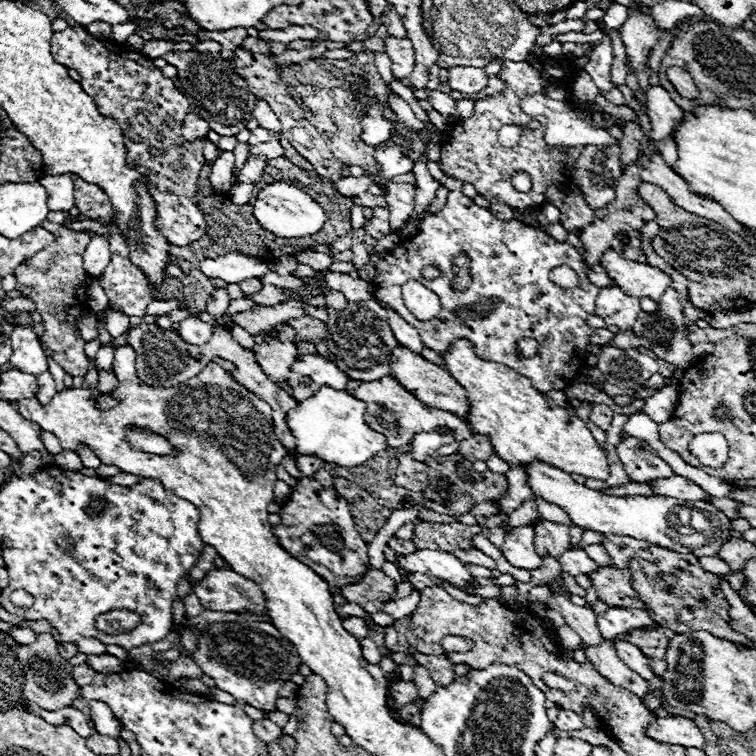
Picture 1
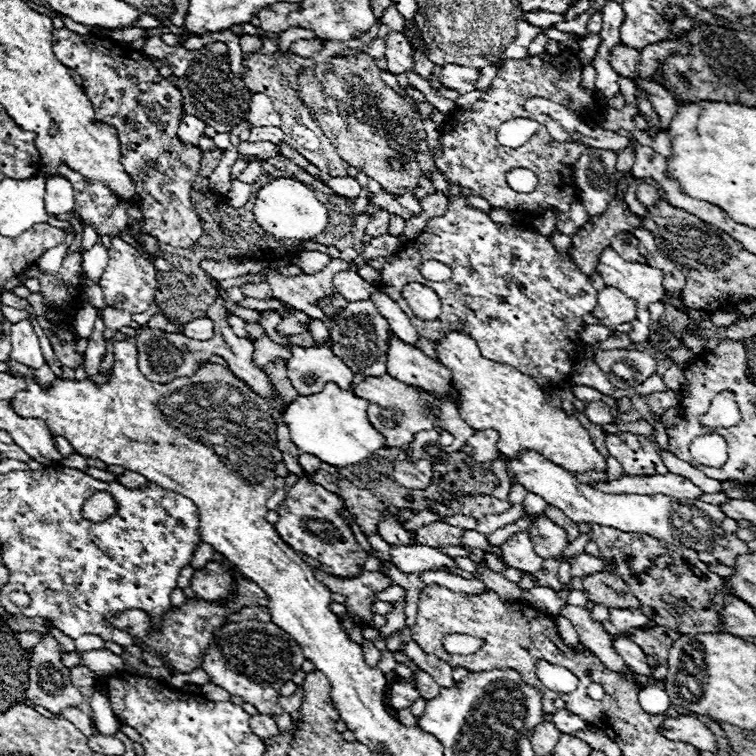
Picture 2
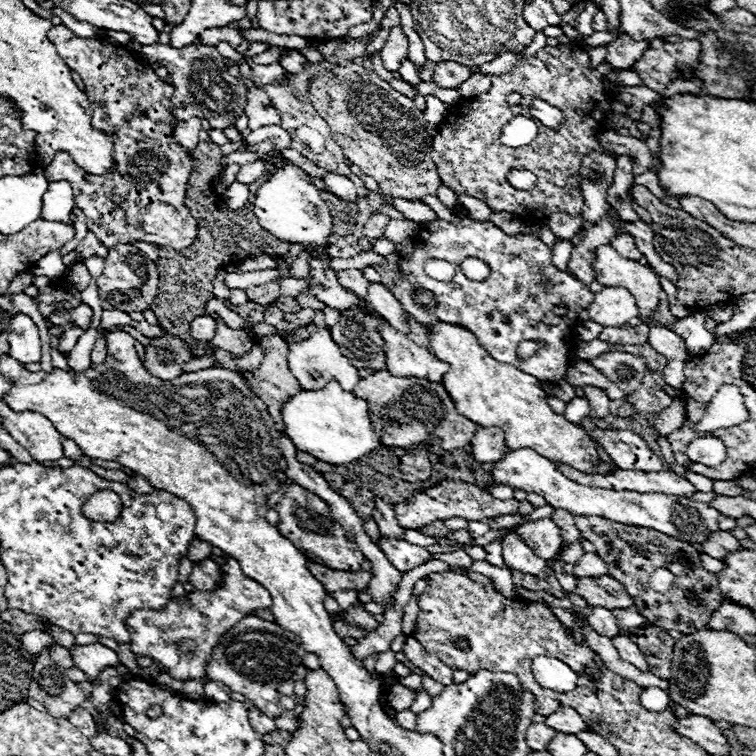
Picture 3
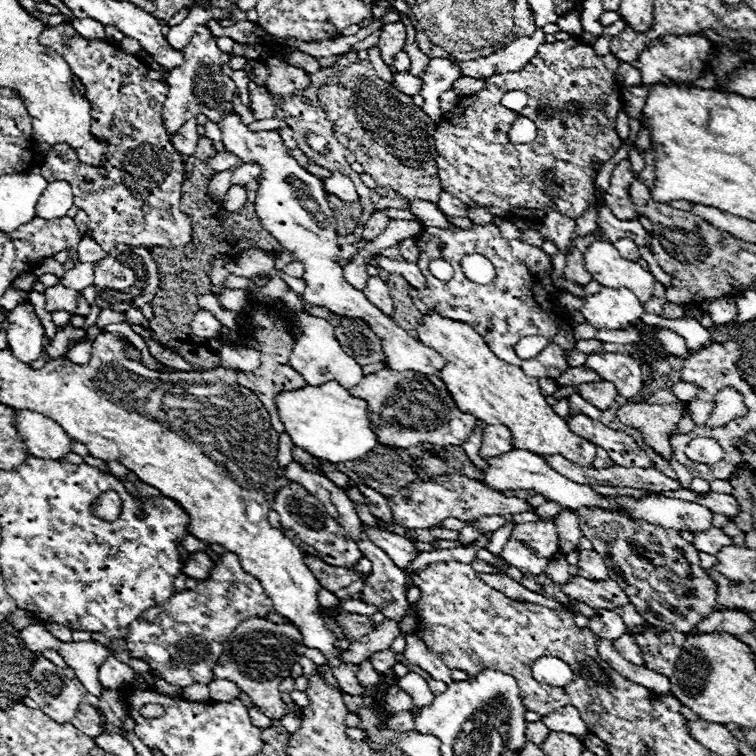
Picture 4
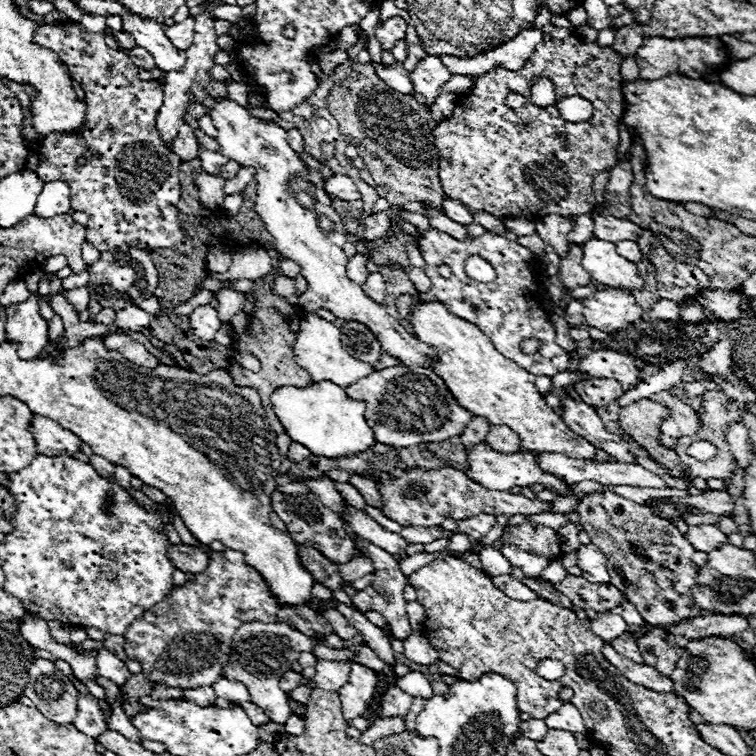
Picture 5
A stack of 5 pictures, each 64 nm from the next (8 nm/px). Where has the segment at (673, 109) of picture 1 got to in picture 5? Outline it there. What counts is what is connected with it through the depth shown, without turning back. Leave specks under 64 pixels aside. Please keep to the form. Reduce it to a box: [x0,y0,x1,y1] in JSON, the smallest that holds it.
[620,58,640,81]

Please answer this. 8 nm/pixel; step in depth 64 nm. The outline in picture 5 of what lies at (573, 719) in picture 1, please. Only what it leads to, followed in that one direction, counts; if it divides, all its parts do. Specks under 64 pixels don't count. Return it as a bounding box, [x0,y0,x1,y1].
[544,704,586,734]

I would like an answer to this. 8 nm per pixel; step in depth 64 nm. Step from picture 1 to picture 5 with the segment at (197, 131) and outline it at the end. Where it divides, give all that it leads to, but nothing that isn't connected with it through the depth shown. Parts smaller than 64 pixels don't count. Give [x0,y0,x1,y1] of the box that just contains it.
[172,124,198,160]

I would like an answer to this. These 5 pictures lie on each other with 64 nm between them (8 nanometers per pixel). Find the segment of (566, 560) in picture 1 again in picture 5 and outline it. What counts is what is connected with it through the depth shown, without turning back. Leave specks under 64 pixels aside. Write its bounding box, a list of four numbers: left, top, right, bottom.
[576,544,610,584]

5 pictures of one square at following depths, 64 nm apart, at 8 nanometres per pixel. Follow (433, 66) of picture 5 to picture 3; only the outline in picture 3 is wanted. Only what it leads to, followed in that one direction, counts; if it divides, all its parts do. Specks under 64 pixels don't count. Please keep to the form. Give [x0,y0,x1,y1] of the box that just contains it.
[424,62,472,124]

